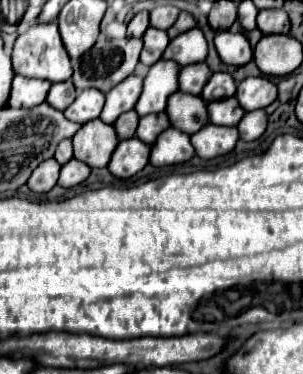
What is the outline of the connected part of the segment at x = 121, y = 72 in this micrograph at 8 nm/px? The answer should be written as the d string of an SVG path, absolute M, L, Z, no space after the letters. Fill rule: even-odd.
M121 38L121 40L99 40L89 52L85 52L81 58L73 60L73 84L77 90L85 88L97 88L101 92L109 92L113 86L117 86L121 80L125 80L139 62L139 52L143 48L143 42L139 38Z

